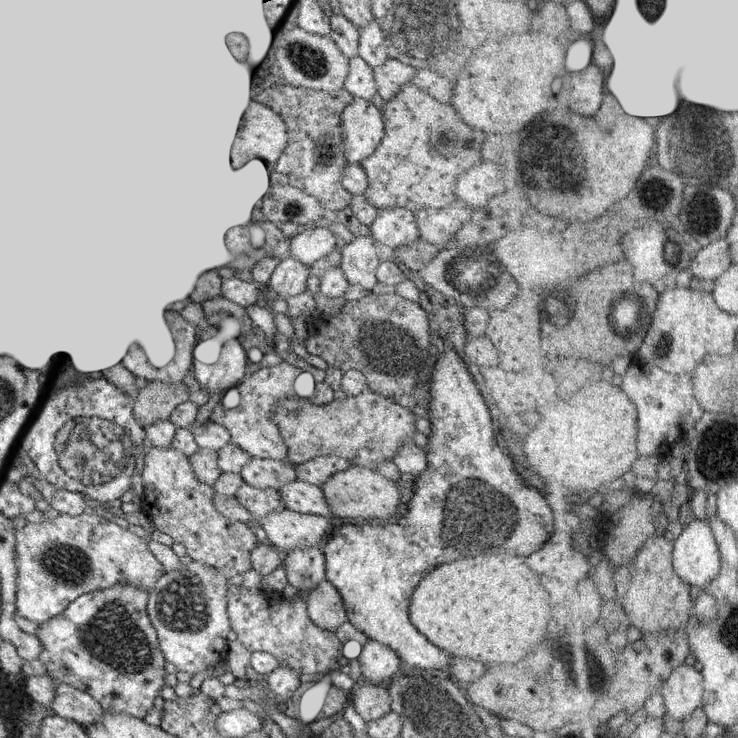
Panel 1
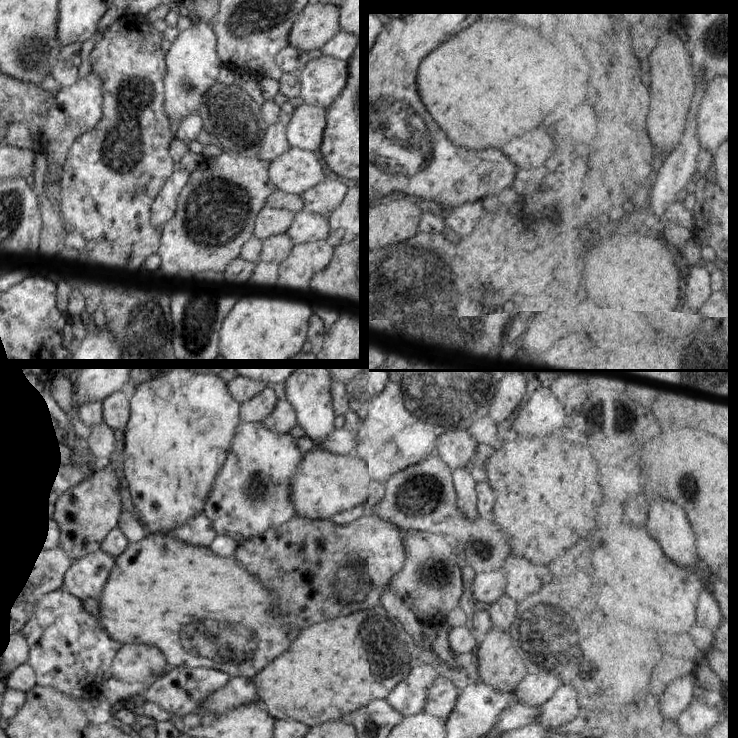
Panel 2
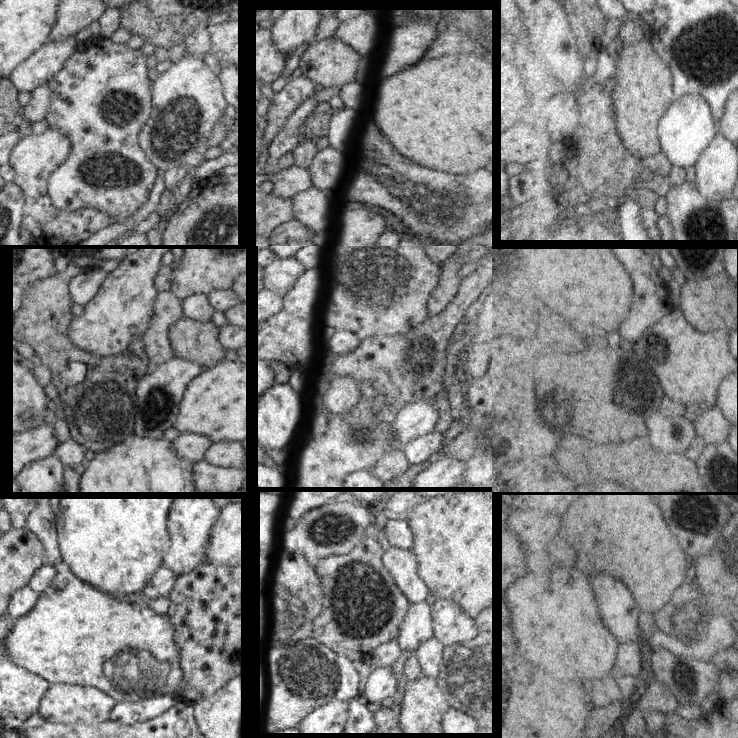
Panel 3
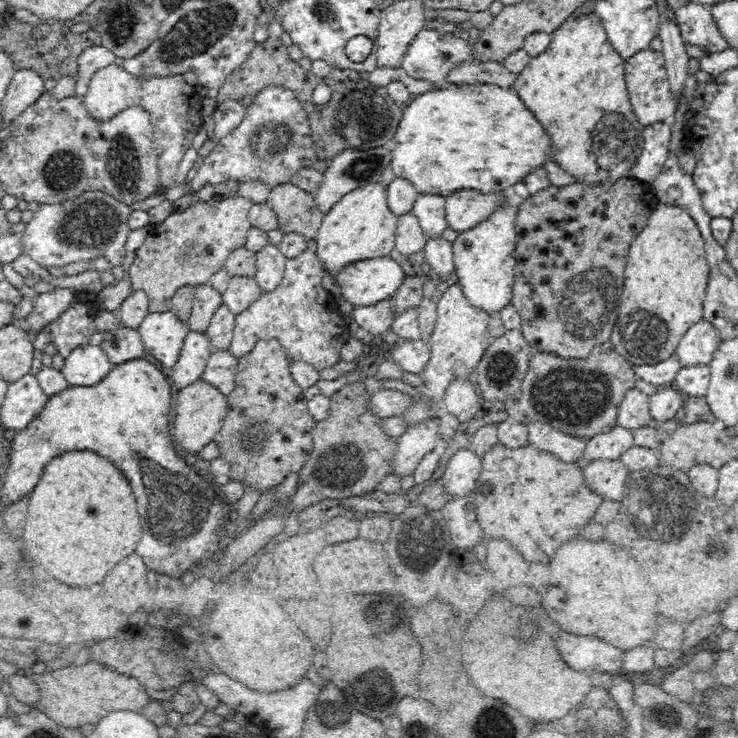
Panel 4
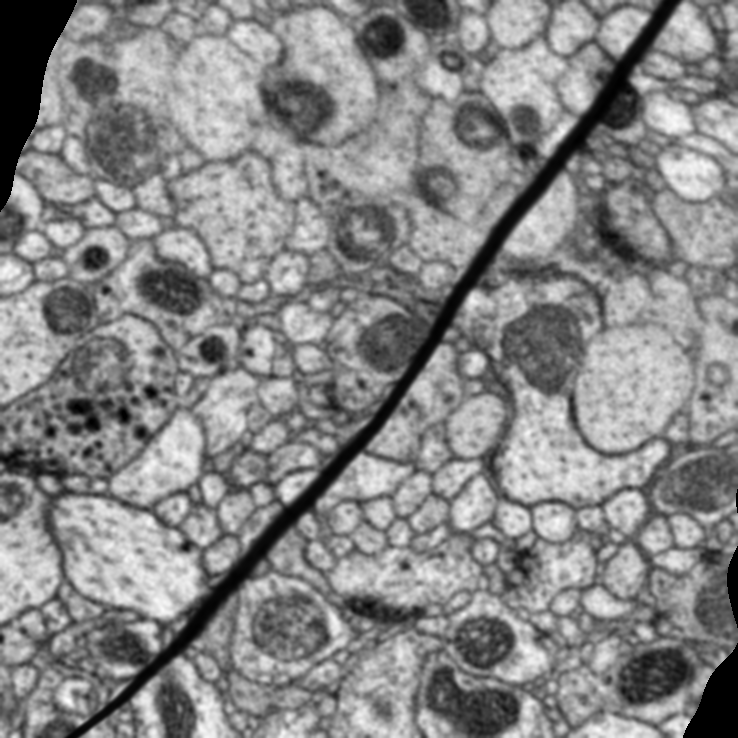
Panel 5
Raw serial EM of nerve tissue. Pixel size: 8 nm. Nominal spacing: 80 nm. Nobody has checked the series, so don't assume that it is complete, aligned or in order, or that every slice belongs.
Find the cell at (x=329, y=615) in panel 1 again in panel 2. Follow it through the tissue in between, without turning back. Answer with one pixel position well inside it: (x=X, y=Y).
(x=322, y=81)

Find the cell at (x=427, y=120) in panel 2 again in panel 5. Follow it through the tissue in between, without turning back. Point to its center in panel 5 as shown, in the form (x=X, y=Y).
(x=532, y=332)

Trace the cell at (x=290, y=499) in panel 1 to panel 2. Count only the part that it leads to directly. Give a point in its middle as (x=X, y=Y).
(x=325, y=198)

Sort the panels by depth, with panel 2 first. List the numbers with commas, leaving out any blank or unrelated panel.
2, 3, 4, 5, 1

